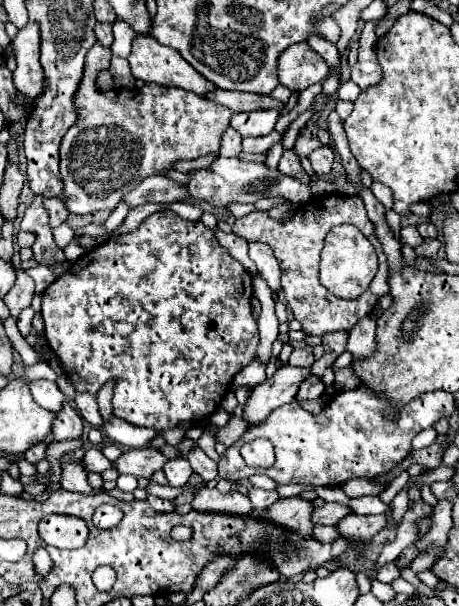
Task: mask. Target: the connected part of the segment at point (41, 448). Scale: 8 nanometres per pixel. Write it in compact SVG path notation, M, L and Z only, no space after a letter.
M40 441L40 443L36 443L36 447L30 447L30 449L24 453L24 459L28 459L30 463L36 463L36 461L44 459L44 451L46 451L46 443Z

